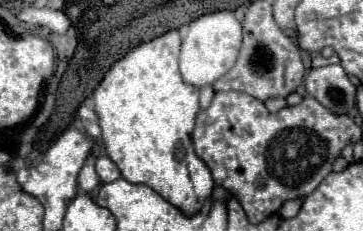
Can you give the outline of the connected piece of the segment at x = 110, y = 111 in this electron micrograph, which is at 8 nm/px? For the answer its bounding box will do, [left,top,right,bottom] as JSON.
[95,31,215,213]

